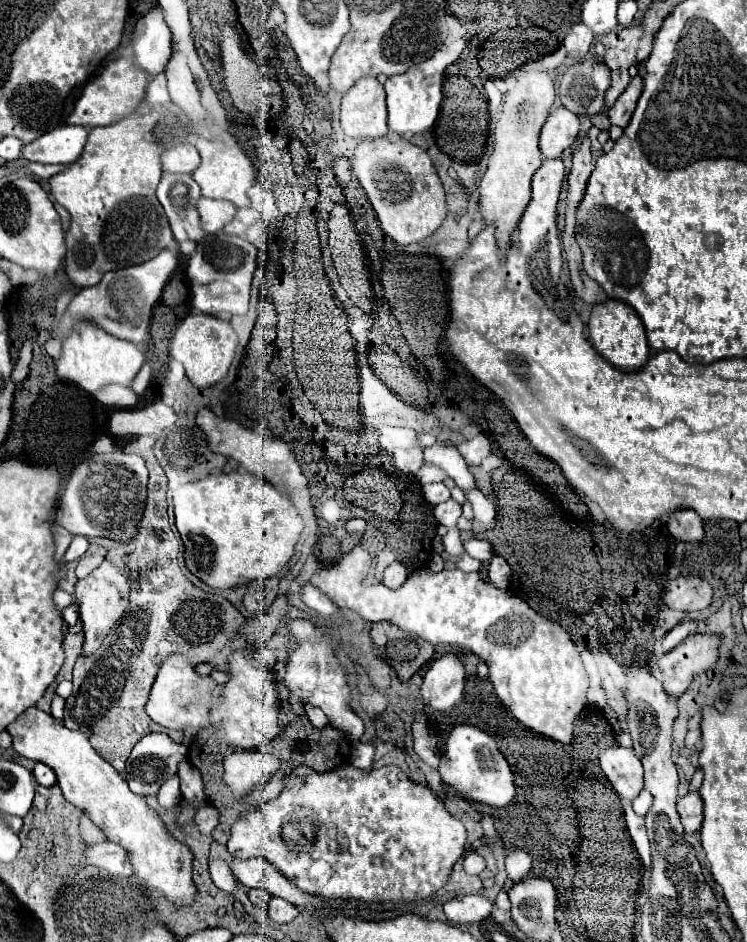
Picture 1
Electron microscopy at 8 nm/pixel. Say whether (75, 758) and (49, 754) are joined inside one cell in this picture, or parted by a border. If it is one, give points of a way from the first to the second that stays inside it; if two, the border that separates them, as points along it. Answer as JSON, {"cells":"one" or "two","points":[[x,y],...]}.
{"cells":"one","points":[[62,757]]}

